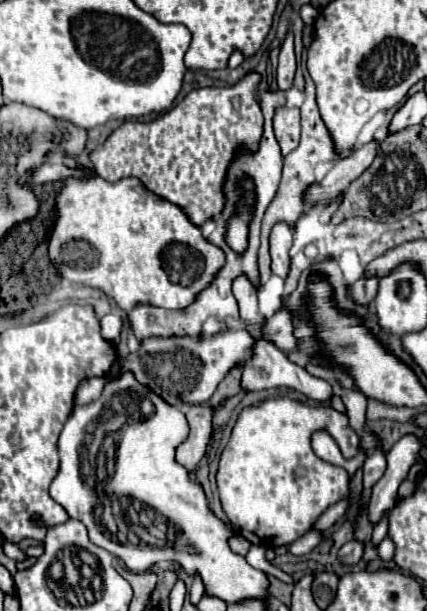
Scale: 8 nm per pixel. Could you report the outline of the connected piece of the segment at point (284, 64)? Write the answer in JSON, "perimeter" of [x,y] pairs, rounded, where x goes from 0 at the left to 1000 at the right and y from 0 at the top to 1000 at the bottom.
{"perimeter":[[[672,51],[672,61],[658,74],[653,106],[649,106],[649,139],[653,146],[672,146],[686,136],[691,123],[691,87],[686,87],[686,51]]]}

